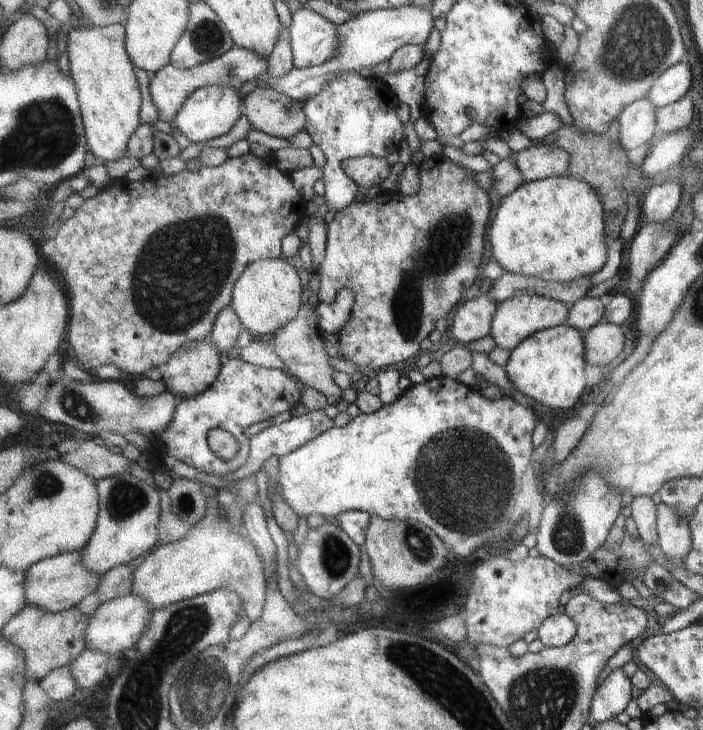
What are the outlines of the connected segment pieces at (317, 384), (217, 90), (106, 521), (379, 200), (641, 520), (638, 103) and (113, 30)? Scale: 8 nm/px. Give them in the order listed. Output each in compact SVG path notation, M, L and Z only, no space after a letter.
M305 303L301 307L299 316L274 334L272 343L274 344L276 353L285 362L286 369L297 376L307 386L313 387L325 394L329 399L329 404L335 406L338 400L341 400L342 390L339 388L337 382L335 382L335 378L333 378L335 368L331 366L330 356L327 354L327 346L325 346L324 339L326 335L321 325L317 322L316 307L311 308L309 304Z
M209 86L197 89L190 97L181 112L177 114L177 120L173 123L176 131L181 132L190 142L209 142L213 138L225 136L233 130L237 120L241 118L241 106L244 105L244 97L239 88L227 88L227 86Z
M117 474L97 481L100 515L92 539L83 550L85 568L99 576L116 566L123 566L145 557L159 544L157 524L161 518L161 489L131 474Z
M435 155L427 157L427 160L418 166L418 176L420 179L420 189L414 195L403 195L402 193L385 194L381 192L378 197L373 200L359 202L355 201L347 208L335 213L333 220L328 224L328 245L326 257L318 270L320 278L320 289L318 290L319 302L333 304L336 302L337 295L343 288L353 290L355 294L355 306L351 312L351 318L347 320L345 328L341 332L337 332L339 336L339 352L341 359L349 361L355 366L355 371L363 376L371 372L379 372L380 370L389 368L389 366L397 366L403 364L411 358L415 358L421 352L421 342L437 328L437 322L441 318L447 318L447 314L461 305L461 300L465 298L467 290L475 284L477 274L481 270L483 264L483 254L485 254L485 234L487 234L487 226L489 226L489 218L491 218L491 196L485 188L481 188L477 184L475 176L470 170L465 170L463 165L449 160L444 155Z
M635 496L630 503L630 517L635 522L638 536L645 546L658 544L656 533L656 506L649 496Z
M645 95L621 110L617 121L619 148L626 152L650 142L655 130L655 110Z
M76 21L66 29L69 68L75 86L89 144L88 150L98 162L113 162L127 155L129 141L141 126L141 90L135 76L132 57L126 49L126 26L112 24L85 28Z

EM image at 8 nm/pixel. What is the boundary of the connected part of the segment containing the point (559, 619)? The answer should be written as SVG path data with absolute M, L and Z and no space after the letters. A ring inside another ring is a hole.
M555 613L537 627L536 638L543 647L560 647L575 636L576 628L575 622L567 615Z

